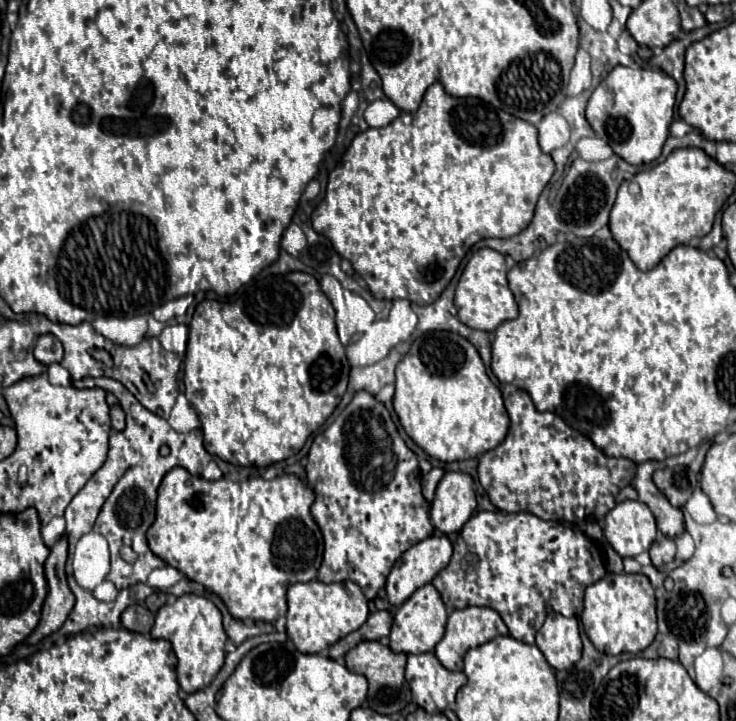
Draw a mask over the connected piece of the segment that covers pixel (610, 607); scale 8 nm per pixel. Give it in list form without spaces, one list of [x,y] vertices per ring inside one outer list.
[[[607,573],[595,585],[585,591],[585,609],[581,613],[581,623],[601,653],[621,655],[621,653],[641,653],[647,649],[657,635],[655,619],[655,591],[645,575],[637,573]]]

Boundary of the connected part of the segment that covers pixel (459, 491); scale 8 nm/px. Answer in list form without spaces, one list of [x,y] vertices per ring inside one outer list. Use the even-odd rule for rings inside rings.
[[[445,473],[435,491],[431,521],[445,535],[459,533],[459,529],[475,513],[475,507],[477,507],[477,499],[475,499],[471,475]]]

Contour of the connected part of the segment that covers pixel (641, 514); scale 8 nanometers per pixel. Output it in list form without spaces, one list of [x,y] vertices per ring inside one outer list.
[[[621,501],[605,517],[605,537],[621,557],[637,557],[657,539],[655,517],[641,501]]]

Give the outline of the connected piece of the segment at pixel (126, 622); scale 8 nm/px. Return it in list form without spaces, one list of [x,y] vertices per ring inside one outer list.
[[[131,605],[131,607],[127,607],[123,611],[121,623],[129,631],[135,631],[135,633],[145,635],[153,627],[153,615],[149,613],[149,609],[145,605]]]

